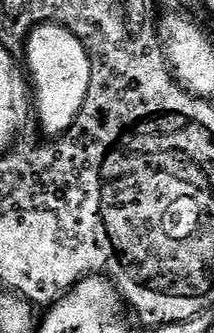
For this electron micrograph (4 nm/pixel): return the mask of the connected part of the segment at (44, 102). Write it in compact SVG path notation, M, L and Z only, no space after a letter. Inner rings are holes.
M40 25L29 34L29 40L23 46L23 57L29 60L29 73L33 76L31 80L31 93L35 98L35 117L41 124L41 129L50 138L56 139L68 131L73 121L79 115L83 103L87 99L87 87L91 79L91 63L83 43L71 31L64 29L62 25Z

